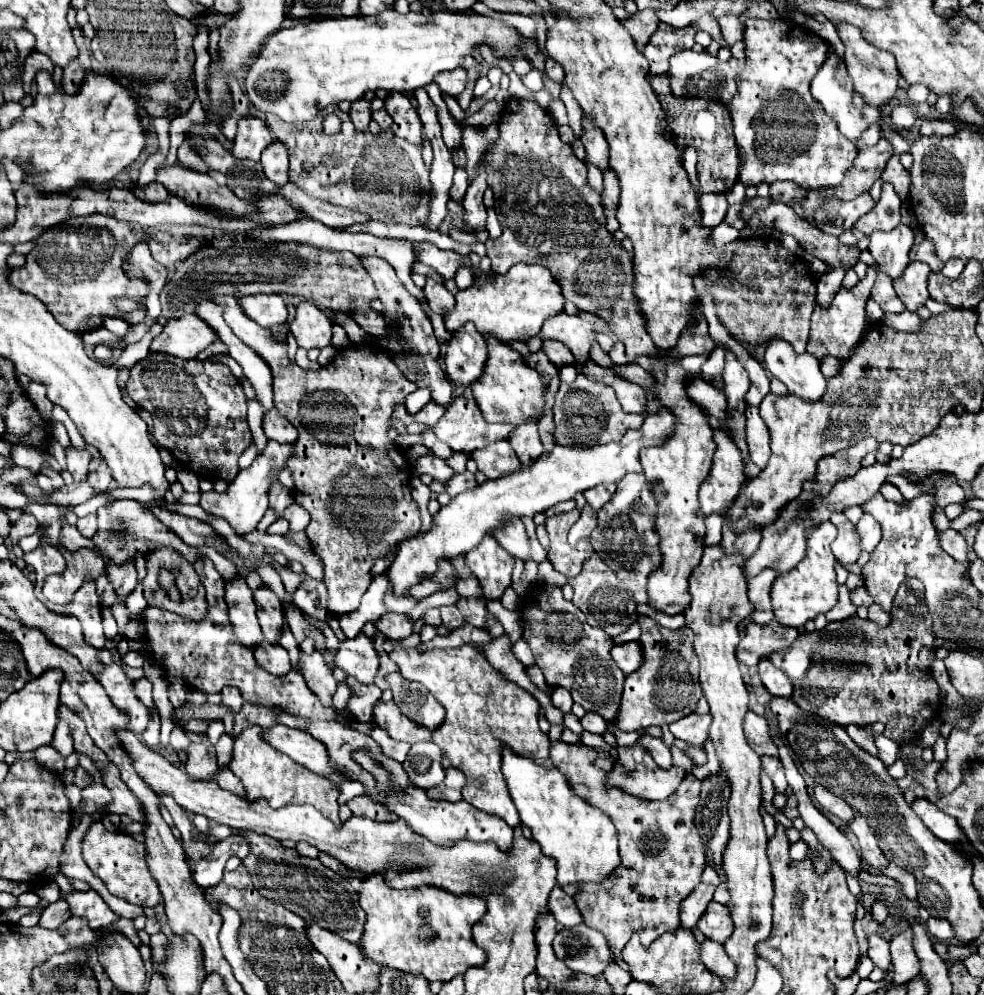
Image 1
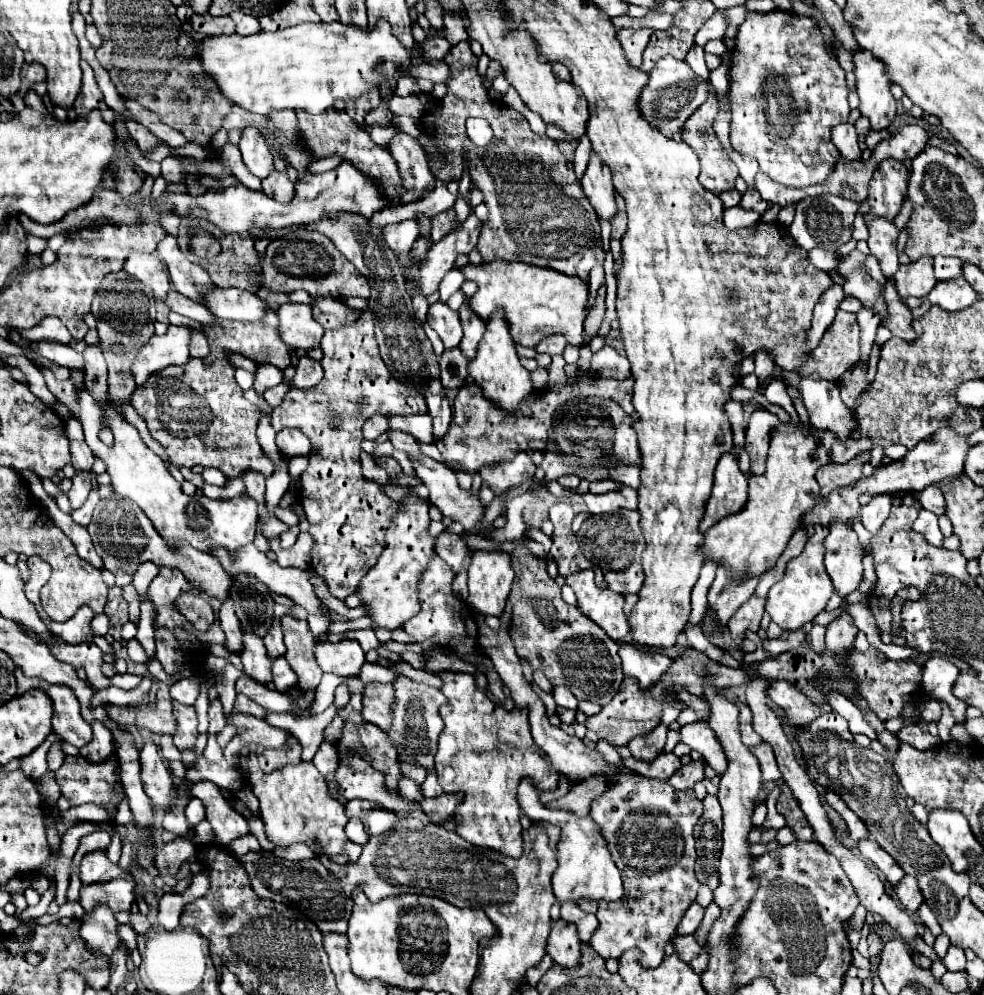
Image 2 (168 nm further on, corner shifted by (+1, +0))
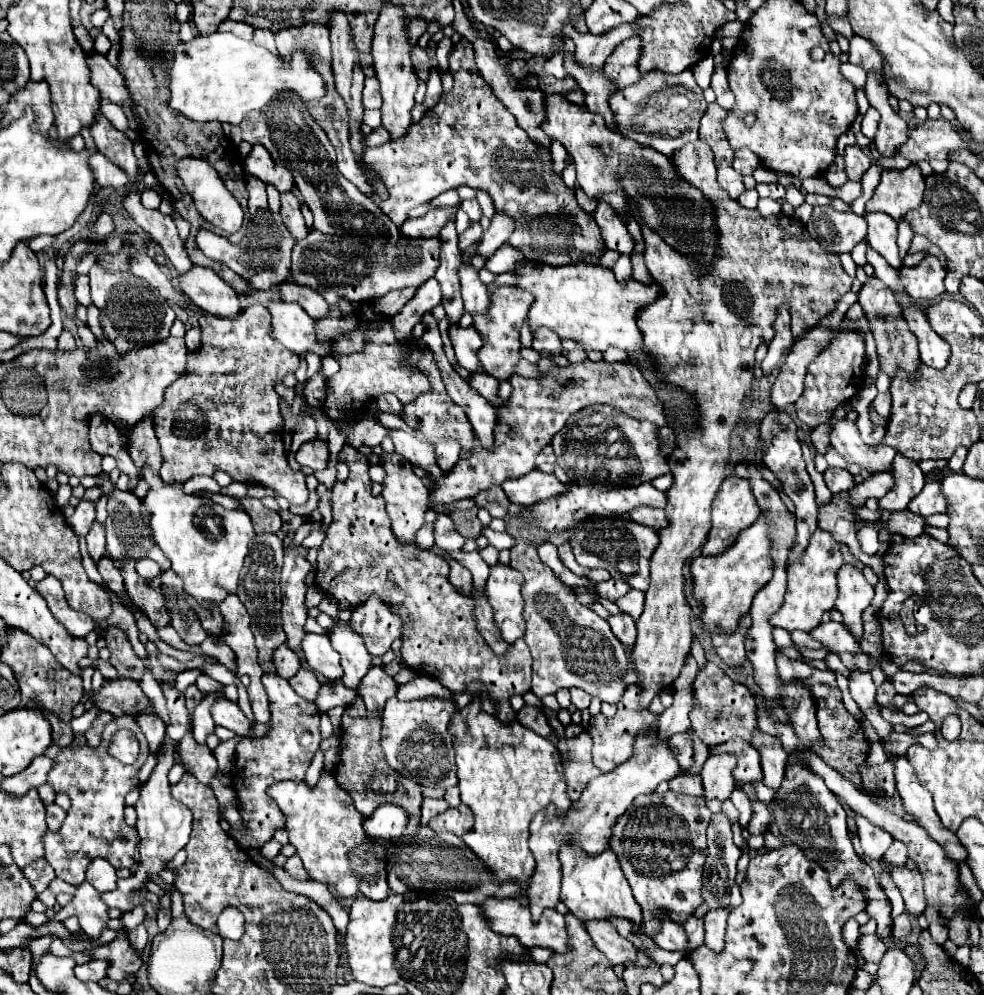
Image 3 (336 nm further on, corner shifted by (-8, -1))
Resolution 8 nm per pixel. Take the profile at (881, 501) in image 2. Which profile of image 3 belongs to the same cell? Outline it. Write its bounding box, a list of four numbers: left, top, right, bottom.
[879,452,925,512]

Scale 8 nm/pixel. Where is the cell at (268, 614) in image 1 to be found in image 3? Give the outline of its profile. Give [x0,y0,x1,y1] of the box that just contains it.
[273,644,301,680]

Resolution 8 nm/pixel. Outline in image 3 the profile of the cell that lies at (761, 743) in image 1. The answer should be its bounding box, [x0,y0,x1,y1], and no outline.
[691,662,757,746]

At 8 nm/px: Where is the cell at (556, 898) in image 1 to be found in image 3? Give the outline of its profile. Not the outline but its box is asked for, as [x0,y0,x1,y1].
[585,920,637,966]

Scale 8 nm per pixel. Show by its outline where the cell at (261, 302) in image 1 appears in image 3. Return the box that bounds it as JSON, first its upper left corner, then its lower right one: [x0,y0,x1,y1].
[179,266,241,318]

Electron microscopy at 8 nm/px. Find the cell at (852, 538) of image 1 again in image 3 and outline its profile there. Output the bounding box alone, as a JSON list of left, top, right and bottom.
[835,564,873,642]

